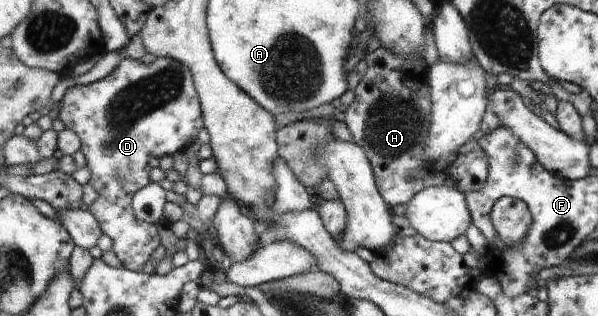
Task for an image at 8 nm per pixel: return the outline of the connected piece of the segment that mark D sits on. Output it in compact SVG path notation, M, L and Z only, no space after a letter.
M160 57L155 62L146 64L138 59L124 59L119 67L116 67L107 77L100 79L92 84L88 85L76 85L67 90L64 98L61 101L62 108L60 112L60 119L64 122L66 129L73 130L78 133L78 136L82 138L82 152L87 159L87 167L92 173L90 178L90 184L97 190L99 198L89 206L89 209L96 215L96 218L102 224L103 231L113 240L113 248L115 254L124 264L124 267L130 270L141 272L144 267L154 258L154 254L158 254L156 250L162 246L162 238L160 238L160 228L150 224L150 222L144 222L136 216L133 202L135 194L146 188L149 184L154 183L152 179L152 167L150 166L150 156L156 156L162 158L163 156L176 156L178 152L184 152L186 146L188 146L188 140L196 138L198 130L202 128L202 101L199 99L198 89L195 83L195 73L191 68L188 68L187 64L182 64L179 60L173 58Z

